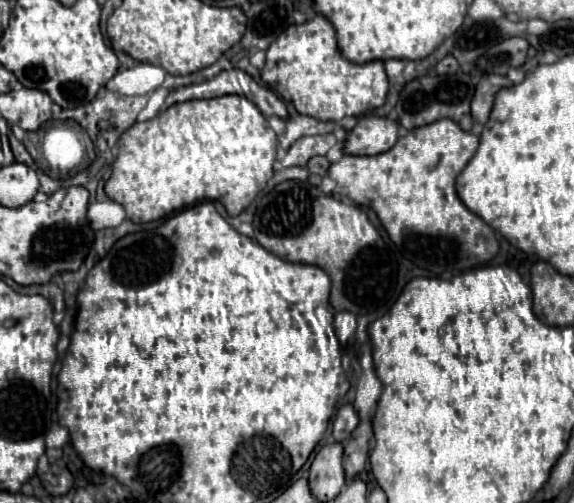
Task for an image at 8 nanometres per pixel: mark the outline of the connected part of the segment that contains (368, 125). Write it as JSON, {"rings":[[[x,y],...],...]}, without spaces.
{"rings":[[[364,116],[358,124],[348,132],[344,152],[372,156],[390,150],[398,140],[398,122],[390,118]]]}

